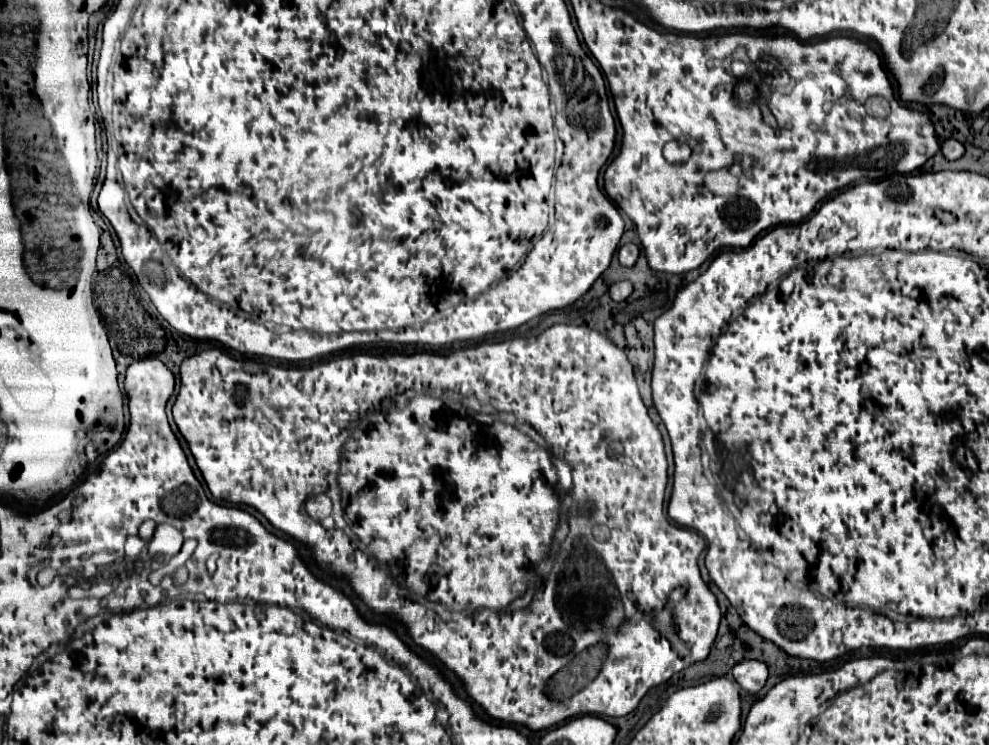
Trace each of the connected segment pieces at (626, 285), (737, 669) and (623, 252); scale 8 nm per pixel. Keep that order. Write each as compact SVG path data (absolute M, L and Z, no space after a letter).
M620 281L620 283L614 283L614 285L610 285L610 297L614 299L614 301L626 301L628 297L630 297L630 293L632 293L632 283L630 281Z
M740 661L732 667L734 681L748 693L758 693L768 679L768 667L762 661Z
M626 243L626 245L622 245L620 251L618 251L618 259L620 259L620 263L622 263L624 267L632 267L632 265L636 263L638 255L640 255L640 249L638 249L638 245L634 245L634 243Z

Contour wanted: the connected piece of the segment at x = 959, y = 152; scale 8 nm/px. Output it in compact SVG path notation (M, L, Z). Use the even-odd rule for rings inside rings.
M946 139L942 143L942 153L944 153L944 157L948 161L956 161L956 159L960 159L964 155L964 145L960 141L956 141L956 139Z

